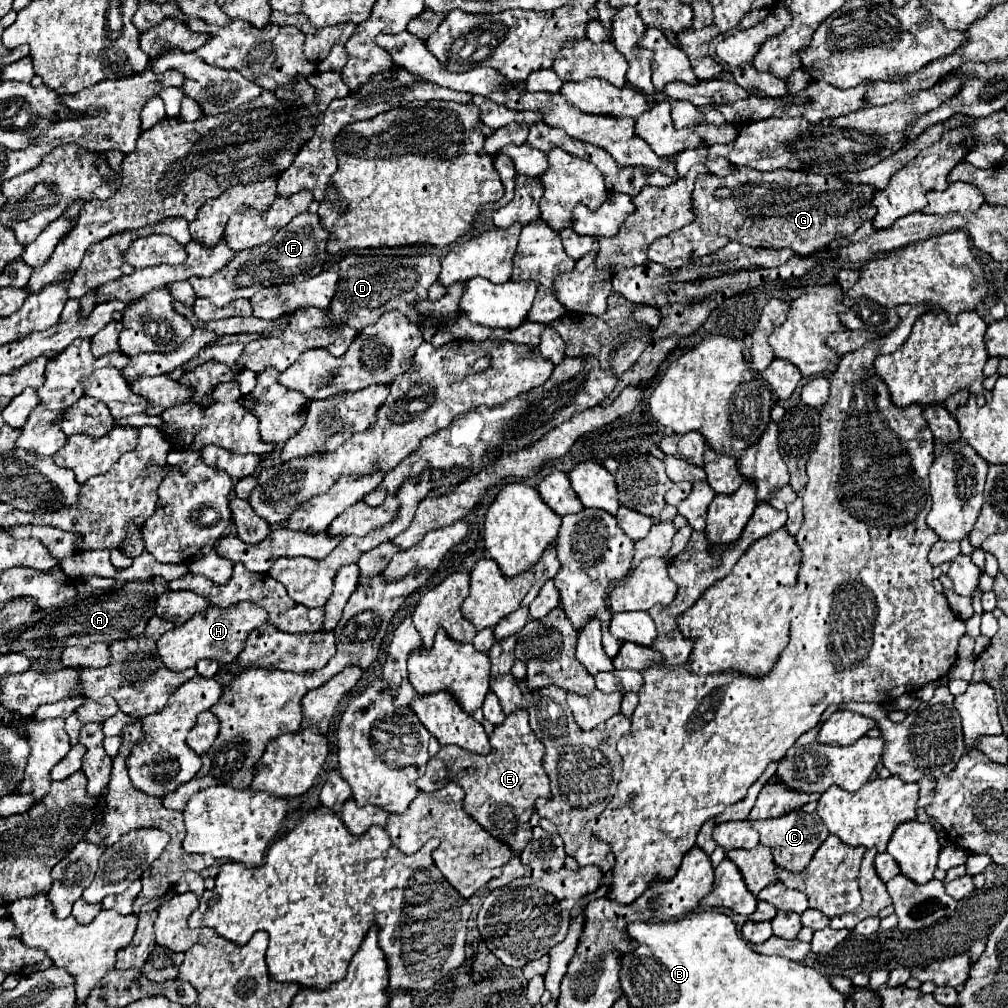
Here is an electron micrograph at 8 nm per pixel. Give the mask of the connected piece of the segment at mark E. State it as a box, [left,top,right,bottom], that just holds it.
[416,710,550,856]

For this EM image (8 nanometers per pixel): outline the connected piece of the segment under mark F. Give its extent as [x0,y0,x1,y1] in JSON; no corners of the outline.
[188,214,330,306]

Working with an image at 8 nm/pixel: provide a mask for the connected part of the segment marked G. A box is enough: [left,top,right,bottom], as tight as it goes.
[648,168,876,270]

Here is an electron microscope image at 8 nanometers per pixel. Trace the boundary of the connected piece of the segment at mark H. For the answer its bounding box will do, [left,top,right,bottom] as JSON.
[156,602,268,672]

